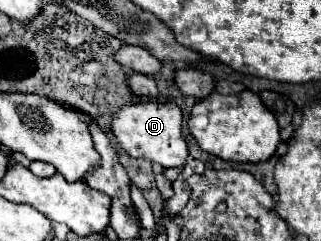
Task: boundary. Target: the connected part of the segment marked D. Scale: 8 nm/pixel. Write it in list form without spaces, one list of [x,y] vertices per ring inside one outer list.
[[[133,103],[121,109],[111,123],[111,131],[117,137],[123,151],[135,159],[143,157],[161,167],[183,167],[189,157],[189,145],[181,131],[181,109],[175,103]]]

